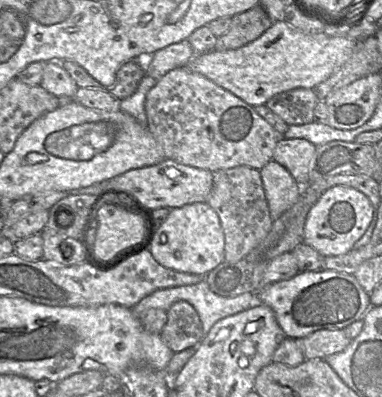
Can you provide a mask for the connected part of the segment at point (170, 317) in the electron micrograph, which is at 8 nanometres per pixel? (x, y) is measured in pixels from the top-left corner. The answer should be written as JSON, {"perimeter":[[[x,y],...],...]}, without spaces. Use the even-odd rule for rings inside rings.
{"perimeter":[[[184,300],[175,302],[167,310],[167,321],[160,336],[174,353],[197,347],[204,334],[195,308]]]}

